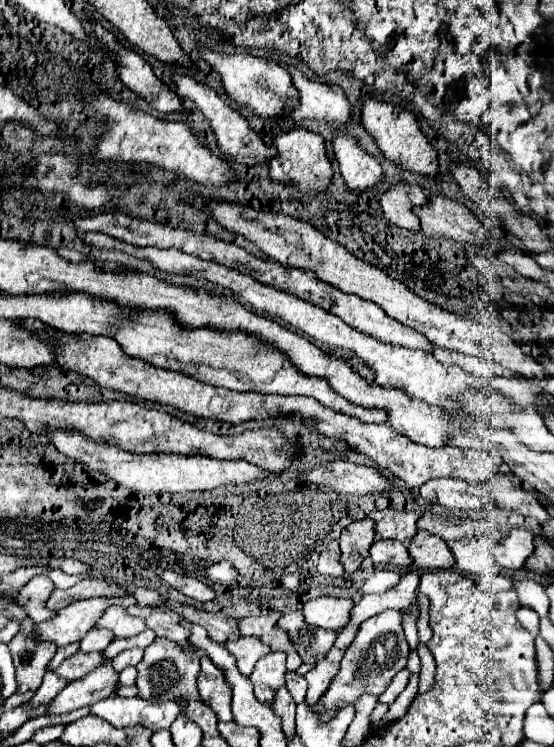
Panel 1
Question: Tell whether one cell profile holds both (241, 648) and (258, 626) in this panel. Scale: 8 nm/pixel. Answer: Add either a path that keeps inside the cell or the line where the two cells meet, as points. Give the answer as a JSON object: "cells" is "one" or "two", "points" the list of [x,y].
{"cells":"two","points":[[241,636],[257,637],[258,639],[260,639],[262,643],[265,643],[266,645],[268,645],[268,647],[270,647],[271,652]]}

